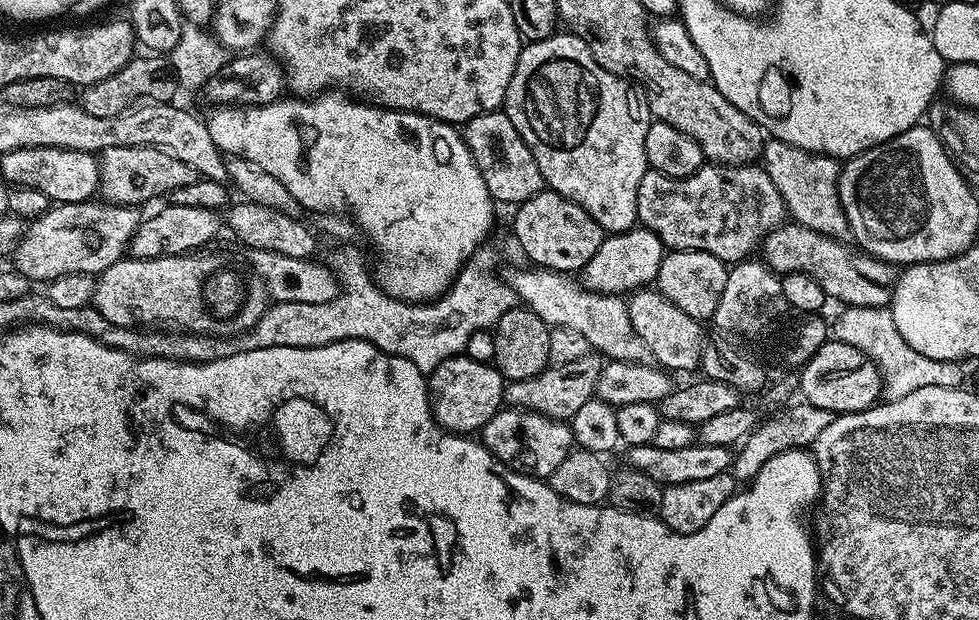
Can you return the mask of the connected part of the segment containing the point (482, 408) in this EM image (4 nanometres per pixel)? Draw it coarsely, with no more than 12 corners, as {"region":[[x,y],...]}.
{"region":[[463,354],[427,377],[446,431],[476,434],[501,411],[505,383]]}

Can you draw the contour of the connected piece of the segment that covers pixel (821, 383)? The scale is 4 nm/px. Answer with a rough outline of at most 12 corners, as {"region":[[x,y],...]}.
{"region":[[829,339],[799,369],[799,395],[825,414],[882,396],[862,350]]}

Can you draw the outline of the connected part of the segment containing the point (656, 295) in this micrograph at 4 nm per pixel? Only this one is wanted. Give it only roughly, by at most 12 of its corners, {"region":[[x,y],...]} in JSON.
{"region":[[652,286],[626,307],[649,357],[673,373],[699,369],[701,321]]}

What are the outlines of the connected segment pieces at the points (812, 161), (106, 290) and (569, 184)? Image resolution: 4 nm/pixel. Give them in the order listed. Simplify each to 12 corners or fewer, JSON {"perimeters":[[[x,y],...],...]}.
{"perimeters":[[[772,138],[762,167],[795,223],[849,239],[833,157]],[[212,250],[122,258],[91,307],[116,328],[236,338],[261,281]],[[567,30],[521,47],[502,111],[551,191],[637,227],[648,124]]]}

